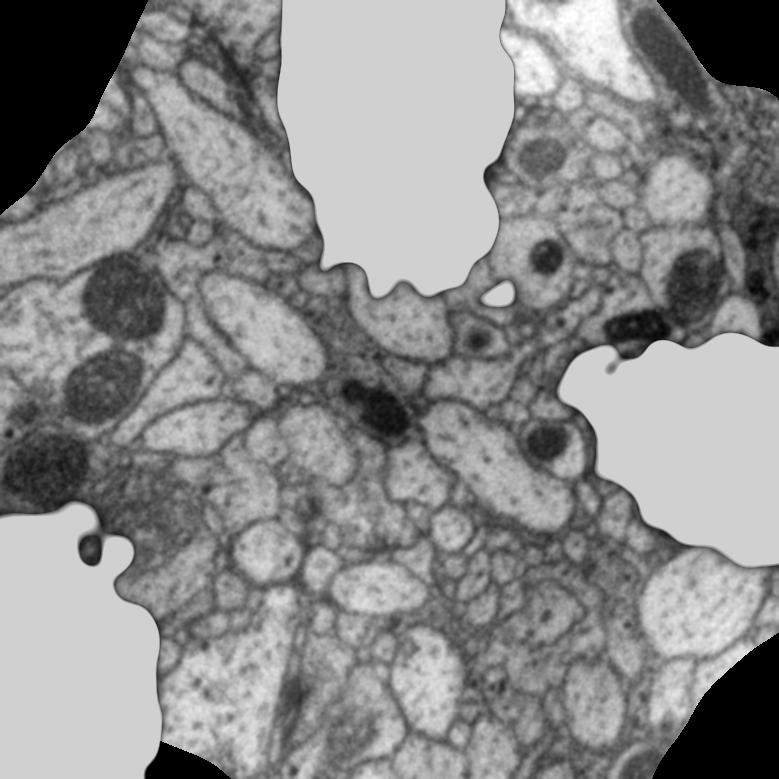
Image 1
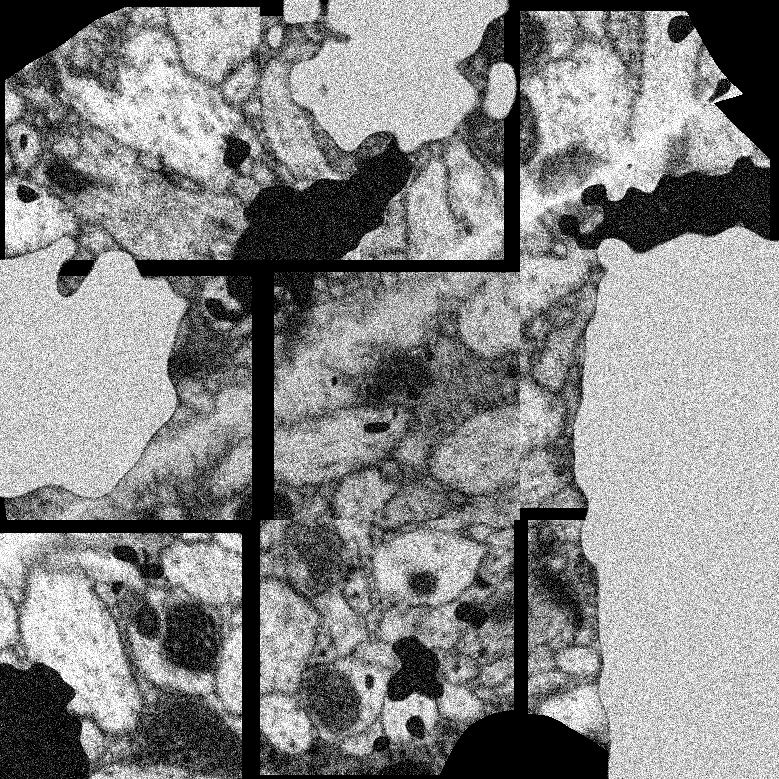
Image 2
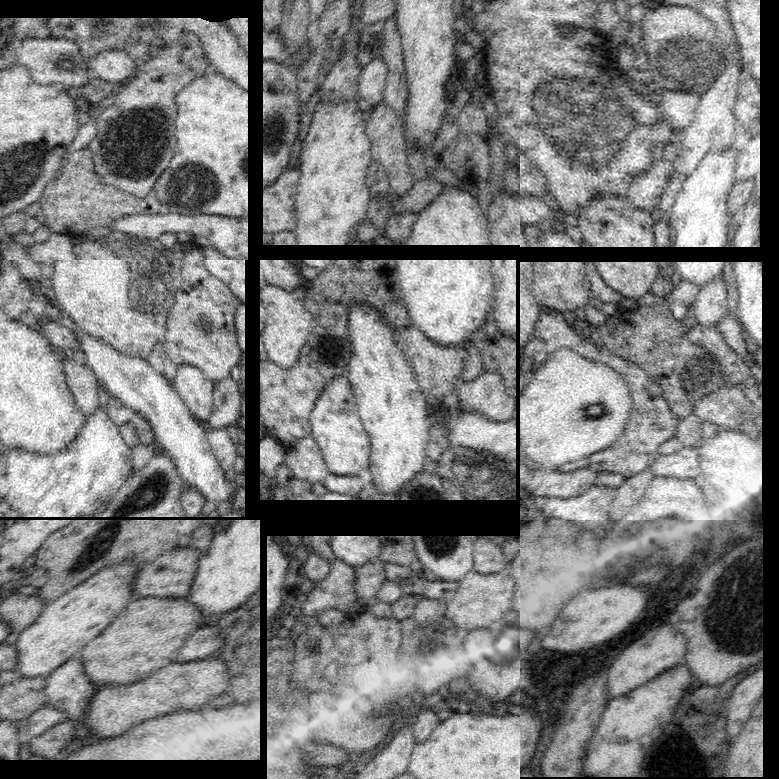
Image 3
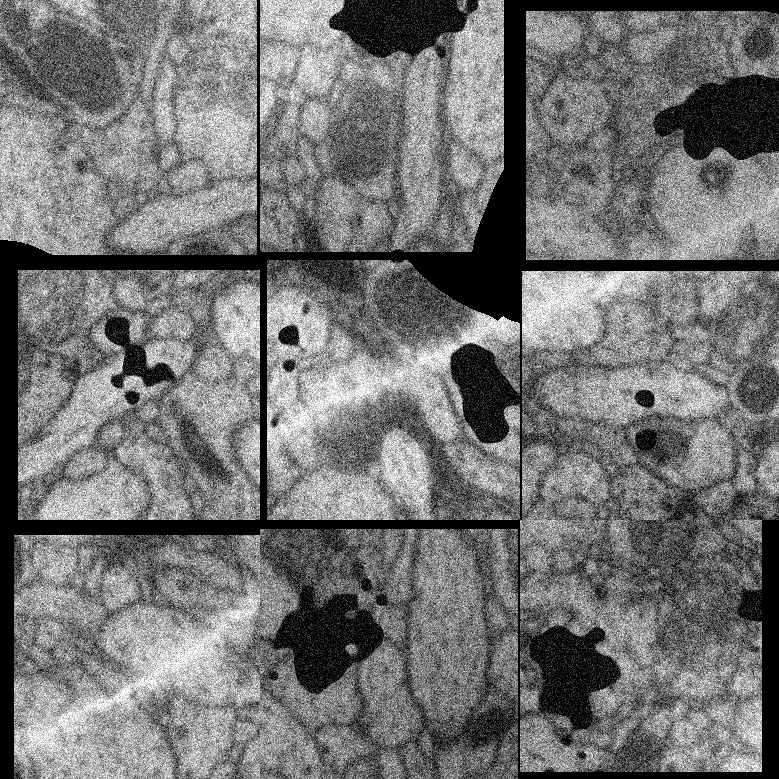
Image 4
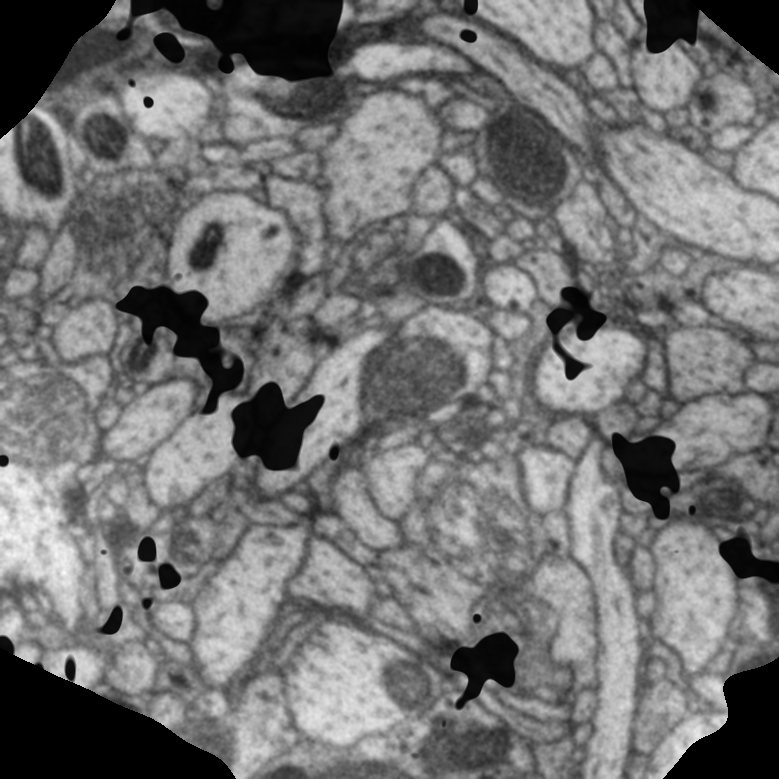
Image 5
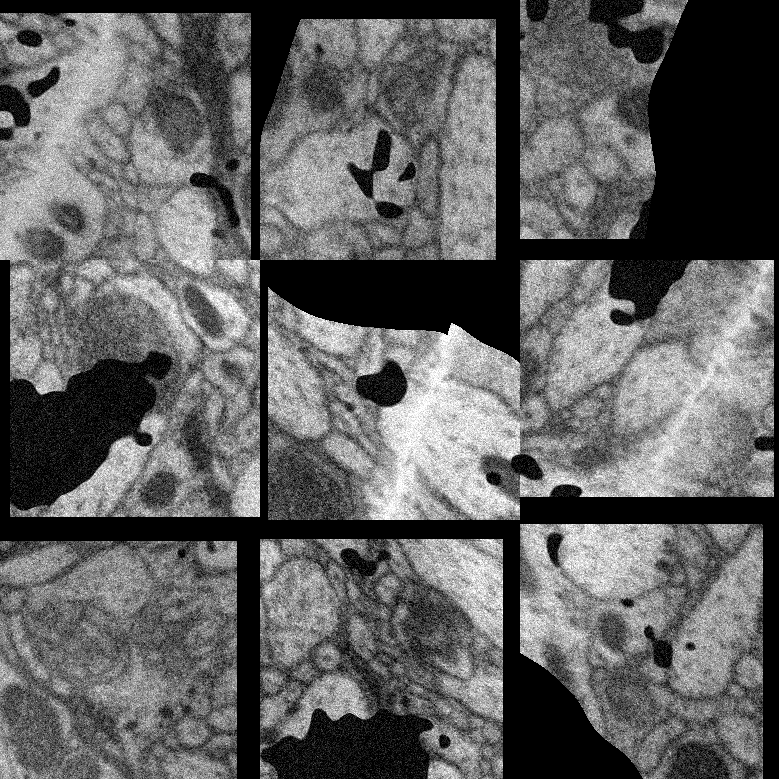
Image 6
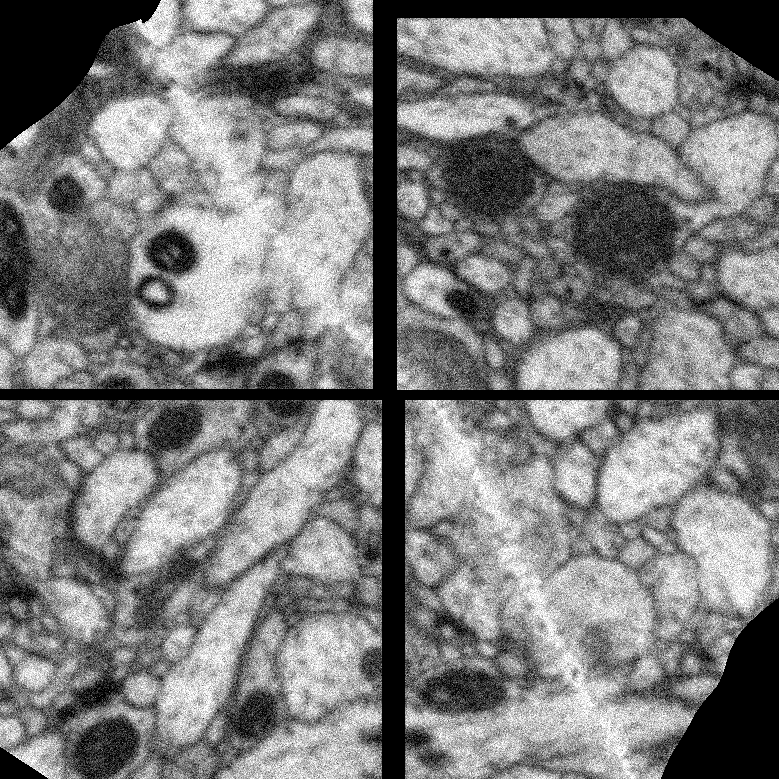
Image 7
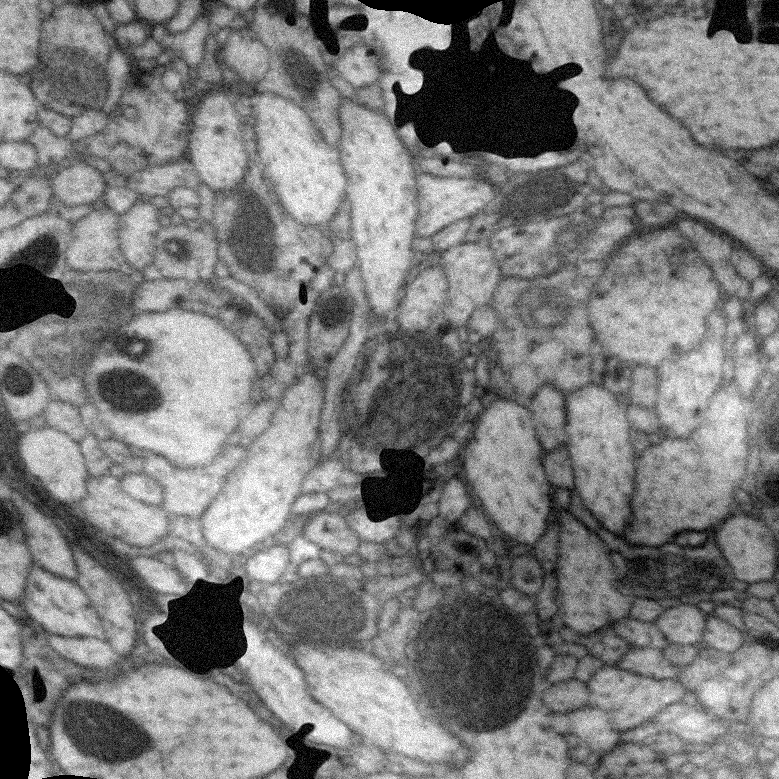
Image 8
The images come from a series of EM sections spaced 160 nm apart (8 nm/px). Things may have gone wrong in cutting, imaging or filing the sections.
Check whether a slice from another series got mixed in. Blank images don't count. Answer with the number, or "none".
none

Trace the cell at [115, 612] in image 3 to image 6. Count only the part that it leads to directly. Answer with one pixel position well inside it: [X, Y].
[473, 181]

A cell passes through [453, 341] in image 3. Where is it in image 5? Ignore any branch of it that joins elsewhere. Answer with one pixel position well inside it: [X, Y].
[213, 439]

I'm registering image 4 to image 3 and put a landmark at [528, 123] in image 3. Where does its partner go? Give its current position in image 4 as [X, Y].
[707, 667]

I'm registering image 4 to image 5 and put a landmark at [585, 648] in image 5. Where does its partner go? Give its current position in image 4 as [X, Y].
[242, 155]

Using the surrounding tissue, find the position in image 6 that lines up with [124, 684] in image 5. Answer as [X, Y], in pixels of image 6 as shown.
[725, 738]

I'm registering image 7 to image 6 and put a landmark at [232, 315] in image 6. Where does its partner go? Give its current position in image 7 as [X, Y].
[430, 267]

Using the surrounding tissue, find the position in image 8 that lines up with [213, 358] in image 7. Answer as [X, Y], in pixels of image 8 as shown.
[254, 328]

